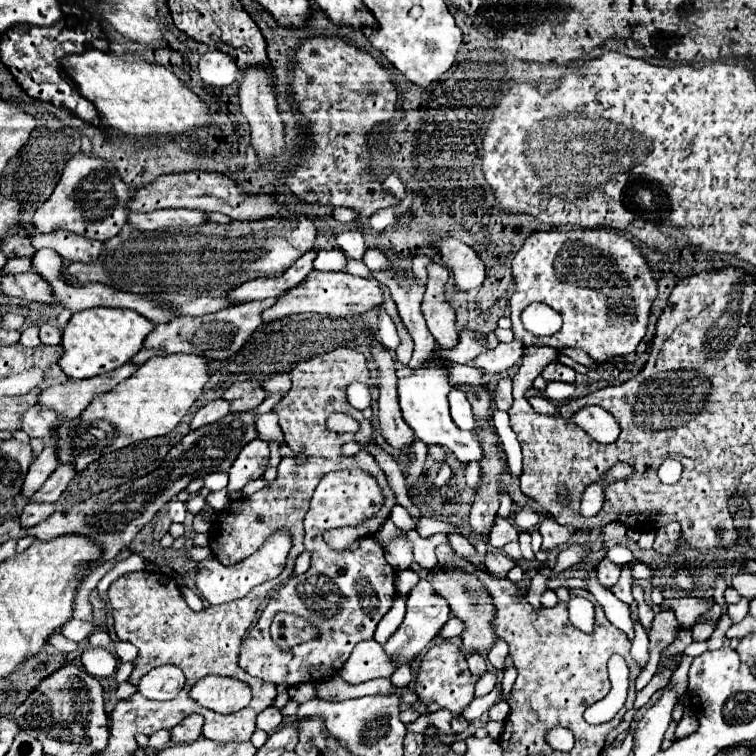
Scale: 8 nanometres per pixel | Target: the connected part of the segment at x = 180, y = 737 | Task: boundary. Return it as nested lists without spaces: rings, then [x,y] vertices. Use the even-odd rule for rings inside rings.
[[[191,714],[181,724],[171,728],[171,742],[173,744],[189,744],[201,736],[201,728],[203,728],[203,716]]]

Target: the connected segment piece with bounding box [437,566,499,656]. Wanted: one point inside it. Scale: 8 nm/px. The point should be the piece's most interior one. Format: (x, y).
(465, 596)

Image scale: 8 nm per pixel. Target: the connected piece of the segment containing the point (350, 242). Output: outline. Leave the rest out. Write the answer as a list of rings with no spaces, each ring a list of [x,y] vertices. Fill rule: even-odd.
[[[347,230],[337,234],[337,244],[339,248],[355,260],[361,260],[363,252],[365,252],[365,232],[367,230]]]

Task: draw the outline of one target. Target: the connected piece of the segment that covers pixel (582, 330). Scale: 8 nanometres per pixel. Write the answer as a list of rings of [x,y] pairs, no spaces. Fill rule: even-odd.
[[[579,228],[569,232],[555,232],[555,230],[533,232],[513,258],[513,280],[515,280],[515,292],[511,294],[511,300],[509,300],[513,332],[529,332],[521,322],[521,312],[533,302],[543,302],[563,316],[563,326],[557,334],[549,338],[549,346],[581,348],[597,362],[605,362],[609,356],[625,356],[635,352],[637,344],[645,336],[651,304],[657,298],[657,280],[641,248],[637,248],[637,244],[629,240],[627,236],[621,236],[605,228],[593,228],[593,230]],[[617,294],[625,306],[623,308],[625,312],[619,312],[619,314],[615,314],[609,308],[609,300],[615,298]]]

